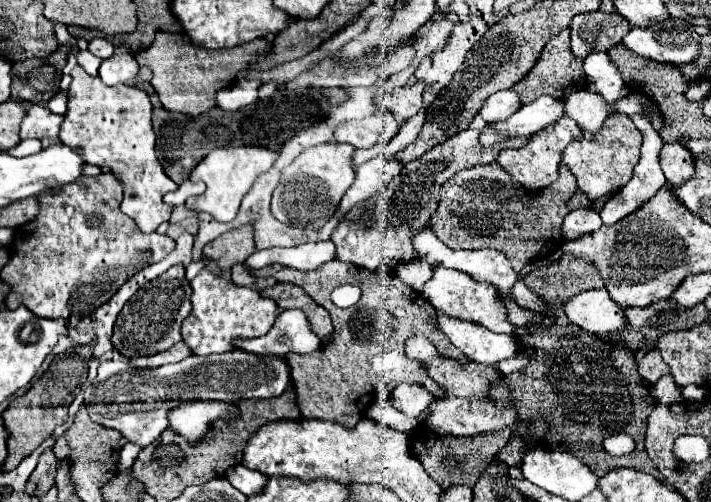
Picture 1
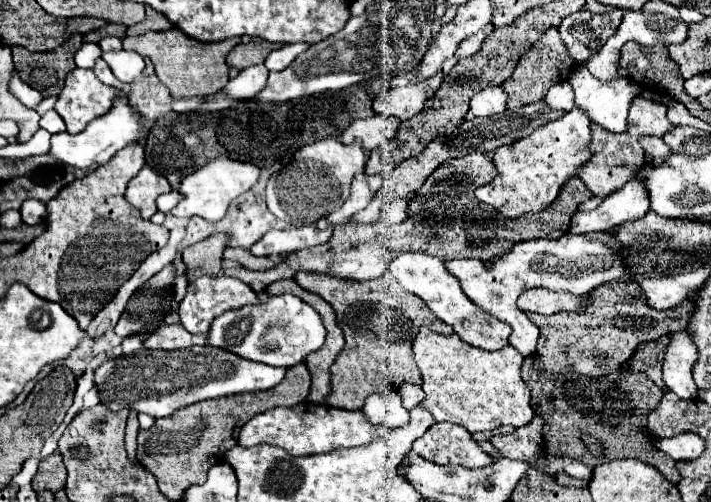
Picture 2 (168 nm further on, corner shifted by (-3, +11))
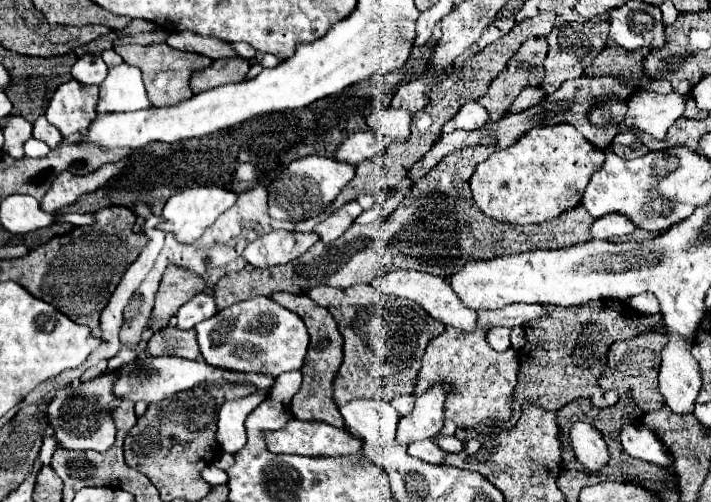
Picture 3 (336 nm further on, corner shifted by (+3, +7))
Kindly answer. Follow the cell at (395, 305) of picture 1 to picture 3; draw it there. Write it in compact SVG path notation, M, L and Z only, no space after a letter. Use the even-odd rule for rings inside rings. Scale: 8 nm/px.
M319 285L309 291L309 297L333 315L345 339L343 363L335 377L337 405L357 397L391 401L395 395L413 393L427 343L445 331L441 321L425 313L421 305L417 307L409 299L383 295L373 285L353 285L347 289Z

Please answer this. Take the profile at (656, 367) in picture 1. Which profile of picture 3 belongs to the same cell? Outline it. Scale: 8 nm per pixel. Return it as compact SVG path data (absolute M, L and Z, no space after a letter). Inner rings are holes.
M643 333L641 337L631 337L625 341L615 341L615 345L611 345L607 349L607 369L605 373L599 377L599 385L605 391L617 391L619 395L627 395L631 397L631 401L643 411L655 411L663 407L663 395L659 393L659 385L657 385L657 373L659 373L659 365L661 365L661 351L667 345L667 335L663 333Z

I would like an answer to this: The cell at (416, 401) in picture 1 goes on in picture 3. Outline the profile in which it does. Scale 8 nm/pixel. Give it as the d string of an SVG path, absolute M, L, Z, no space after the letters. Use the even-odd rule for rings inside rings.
M399 395L399 397L395 397L393 401L391 401L391 405L397 409L397 413L403 417L403 415L407 415L411 409L413 409L413 405L415 405L415 395Z

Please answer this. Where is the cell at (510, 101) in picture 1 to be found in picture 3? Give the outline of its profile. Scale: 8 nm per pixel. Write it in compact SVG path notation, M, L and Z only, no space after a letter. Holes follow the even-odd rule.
M467 103L459 109L459 113L453 117L453 123L457 129L465 131L475 131L481 129L489 121L487 111L479 103Z

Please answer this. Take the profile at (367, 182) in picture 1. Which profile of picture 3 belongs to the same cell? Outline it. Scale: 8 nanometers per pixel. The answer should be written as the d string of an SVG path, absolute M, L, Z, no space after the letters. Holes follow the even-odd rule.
M351 201L351 203L343 205L341 209L337 209L335 213L331 213L325 221L321 221L321 223L315 227L315 233L319 235L321 241L331 243L333 239L341 237L361 213L363 213L363 209L359 207L359 203Z

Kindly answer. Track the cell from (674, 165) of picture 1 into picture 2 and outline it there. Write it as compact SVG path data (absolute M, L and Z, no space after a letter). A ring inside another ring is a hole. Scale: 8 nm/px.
M641 137L639 141L645 149L647 159L651 161L663 161L671 155L671 149L667 149L667 143L661 137Z

